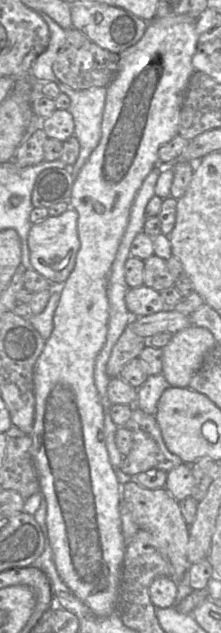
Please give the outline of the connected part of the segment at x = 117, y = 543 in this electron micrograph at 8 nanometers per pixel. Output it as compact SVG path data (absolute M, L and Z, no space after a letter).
M175 16L157 18L148 23L148 27L138 43L129 47L119 54L120 68L112 82L107 86L105 107L102 118L102 135L98 146L75 176L72 192L69 198L70 208L78 213L78 236L80 249L76 256L76 262L67 280L63 285L53 285L55 290L60 291L61 296L54 312L53 331L45 341L44 349L34 366L34 397L35 397L35 419L31 431L32 446L30 449L35 469L39 480L39 491L46 501L46 526L48 539L53 552L53 559L57 572L64 584L82 601L97 617L106 617L116 612L119 595L122 566L126 551L125 541L121 529L121 485L115 469L111 465L104 437L104 410L94 381L94 368L96 358L105 344L109 320L109 302L107 296L108 277L112 264L115 260L121 239L128 225L130 208L133 200L147 175L159 165L158 151L178 135L181 109L185 92L195 69L192 59L197 51L198 33L196 31L196 20L189 16Z

